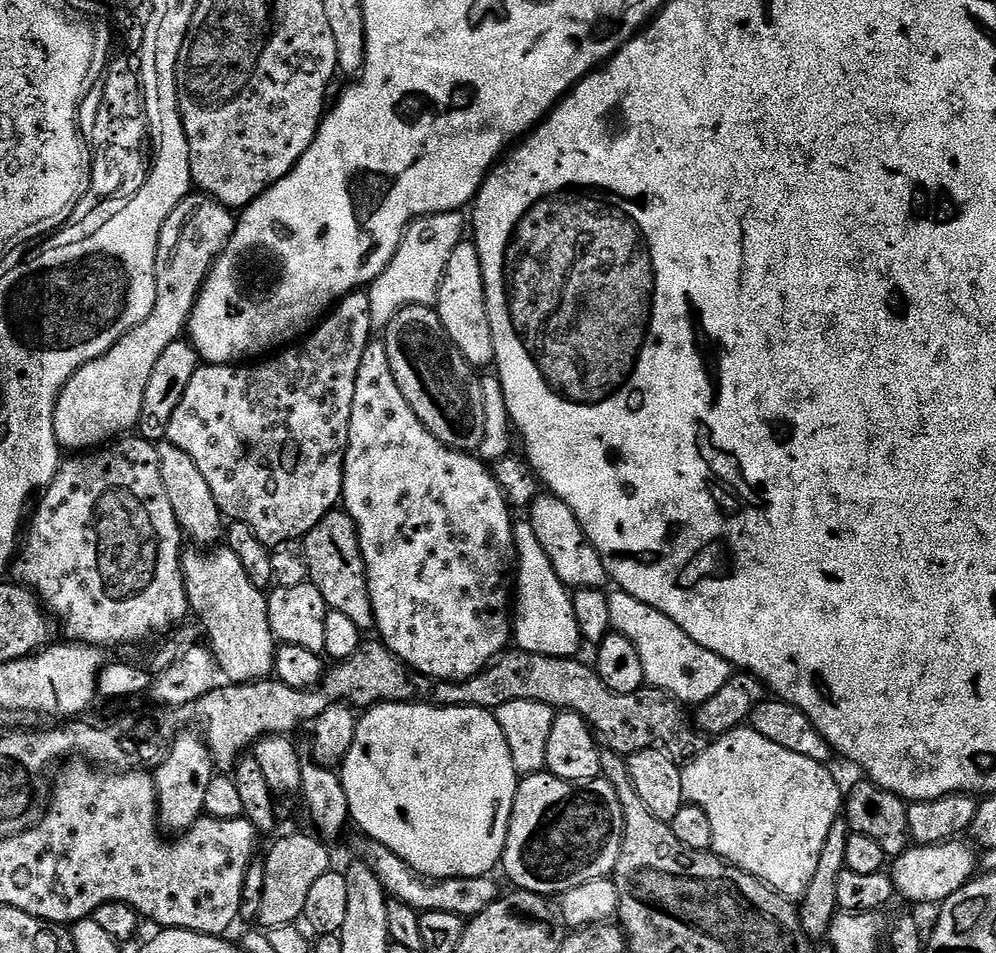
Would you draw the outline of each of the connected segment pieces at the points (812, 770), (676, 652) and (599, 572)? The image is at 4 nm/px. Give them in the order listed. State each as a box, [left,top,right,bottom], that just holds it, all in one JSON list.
[[682,726,842,898],[608,590,734,706],[527,494,610,590]]

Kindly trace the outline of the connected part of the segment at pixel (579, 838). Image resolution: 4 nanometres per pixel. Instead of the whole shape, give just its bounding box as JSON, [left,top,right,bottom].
[502,770,623,898]

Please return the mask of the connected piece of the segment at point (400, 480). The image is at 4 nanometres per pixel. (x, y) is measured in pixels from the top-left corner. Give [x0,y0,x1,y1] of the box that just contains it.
[343,342,516,682]

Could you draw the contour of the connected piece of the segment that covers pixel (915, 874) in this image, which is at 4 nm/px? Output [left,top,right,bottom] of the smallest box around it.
[890,839,978,906]

